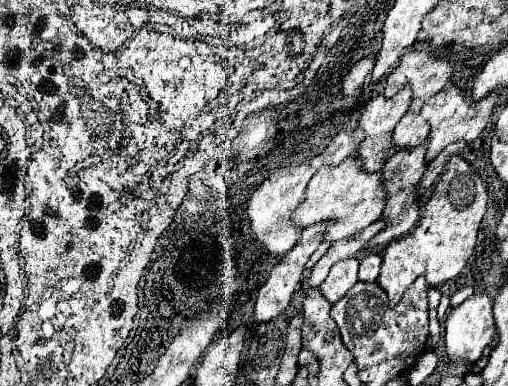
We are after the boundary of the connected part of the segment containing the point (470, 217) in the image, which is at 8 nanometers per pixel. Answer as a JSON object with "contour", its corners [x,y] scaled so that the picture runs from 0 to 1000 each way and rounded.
{"contour":[[[890,404],[878,425],[874,451],[862,461],[850,513],[843,518],[843,528],[835,528],[827,580],[815,585],[807,606],[772,622],[756,648],[744,736],[760,751],[768,793],[780,793],[787,782],[799,746],[827,710],[839,715],[843,741],[862,741],[909,705],[937,642],[945,575],[957,554],[957,518],[961,503],[949,461],[909,404]]]}

